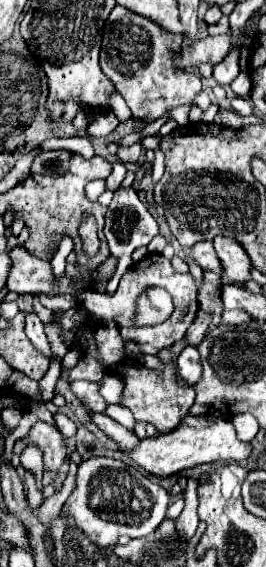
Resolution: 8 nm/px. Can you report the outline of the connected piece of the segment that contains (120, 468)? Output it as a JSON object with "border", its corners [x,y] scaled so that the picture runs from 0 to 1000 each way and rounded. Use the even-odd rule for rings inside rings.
{"border":[[[331,808],[286,836],[286,864],[248,882],[233,903],[286,917],[286,928],[368,966],[421,966],[451,945],[549,945],[617,917],[639,871],[617,857],[541,840],[511,825],[436,808]]]}

